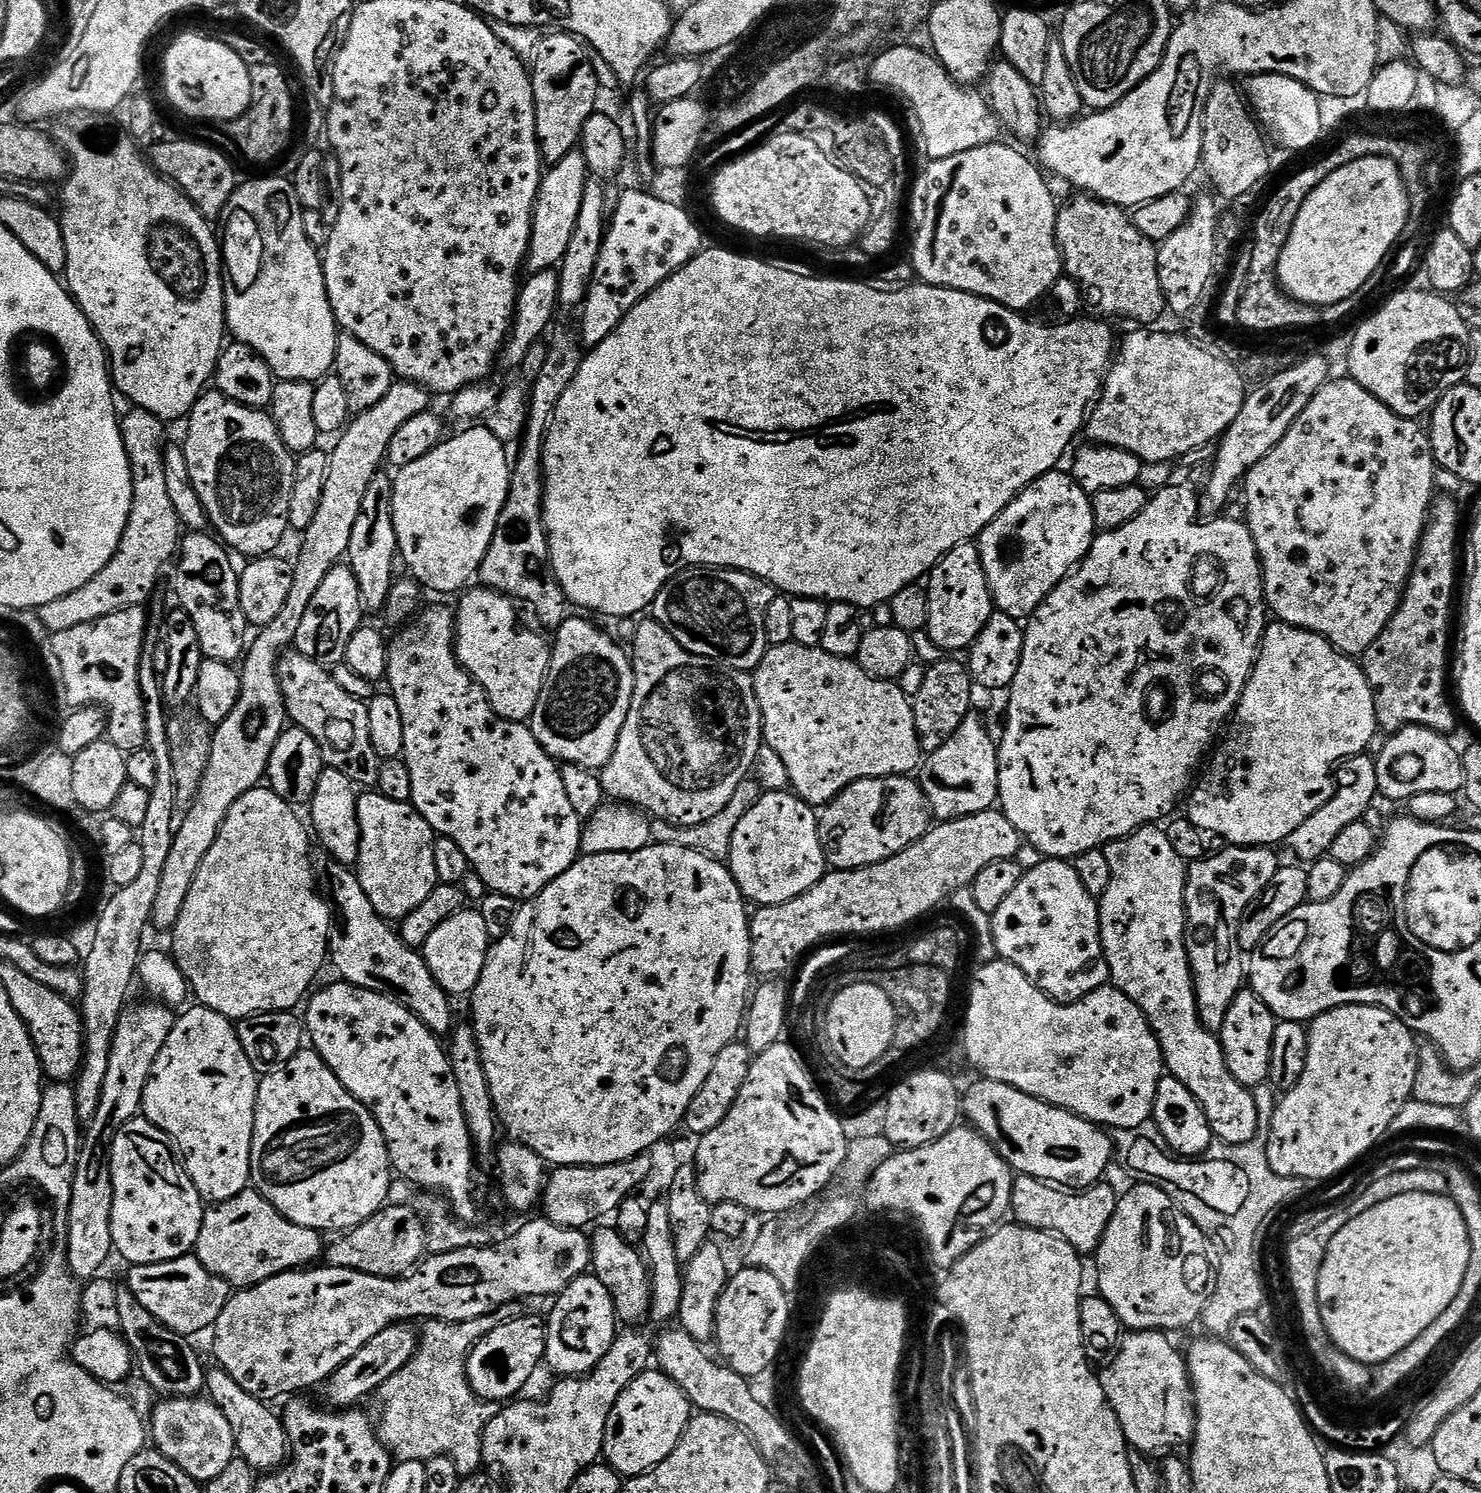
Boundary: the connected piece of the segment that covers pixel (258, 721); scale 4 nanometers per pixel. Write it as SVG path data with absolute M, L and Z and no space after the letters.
M393 383L392 388L386 390L386 398L382 398L378 406L370 406L370 410L353 415L348 427L339 433L337 440L340 441L337 442L336 449L331 449L328 457L326 490L322 490L318 514L314 514L314 522L310 522L308 529L302 533L304 549L301 550L300 557L294 560L290 595L286 598L282 611L278 613L278 618L263 625L257 631L260 633L257 634L256 641L254 636L247 645L238 668L238 702L234 705L234 710L230 710L226 722L215 725L210 762L204 771L202 786L198 786L194 802L176 825L174 846L170 846L170 855L167 856L166 866L162 870L162 883L158 886L158 899L155 900L152 911L153 929L171 930L176 925L178 914L182 914L182 906L186 902L186 894L190 894L190 886L194 886L198 866L202 866L202 858L206 858L210 846L214 846L218 830L230 806L234 806L234 802L238 802L242 794L257 787L265 779L270 754L274 754L274 746L289 723L282 686L278 682L278 662L295 645L298 626L302 626L302 617L306 615L306 609L309 608L318 586L322 586L322 578L326 578L326 574L330 574L330 570L347 557L350 536L361 509L362 498L385 463L390 438L398 434L398 426L402 426L402 422L410 422L414 414L429 411L428 399L428 389L418 384Z

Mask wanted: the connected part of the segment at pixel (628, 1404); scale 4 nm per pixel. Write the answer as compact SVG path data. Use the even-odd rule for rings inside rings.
M660 1370L643 1372L618 1398L606 1422L603 1459L621 1477L643 1476L657 1468L680 1445L694 1407L679 1386Z

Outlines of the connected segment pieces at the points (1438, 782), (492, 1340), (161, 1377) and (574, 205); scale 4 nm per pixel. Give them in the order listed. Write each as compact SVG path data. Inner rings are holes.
M1408 725L1403 730L1393 733L1379 754L1375 755L1375 774L1378 781L1378 794L1394 802L1405 803L1420 793L1450 793L1457 795L1464 789L1463 757L1454 748L1445 733L1420 725Z
M528 1316L522 1317L521 1320L508 1320L505 1324L504 1321L497 1323L496 1328L490 1330L490 1334L483 1336L475 1348L468 1353L468 1381L474 1394L478 1394L485 1402L491 1402L493 1405L496 1403L496 1406L515 1401L523 1393L520 1391L531 1382L536 1367L542 1364L547 1341L545 1325L541 1321L539 1324L538 1321L531 1320Z
M126 1286L117 1290L118 1315L120 1326L118 1332L127 1342L134 1357L135 1367L144 1375L144 1380L164 1398L196 1398L205 1391L206 1367L200 1361L198 1353L192 1349L193 1341L181 1332L170 1330Z
M579 150L566 154L562 162L551 165L543 173L532 210L532 233L526 261L529 273L556 268L564 261L564 255L570 246L570 238L574 235L574 225L578 222L579 208L582 206L582 190L588 185L589 179L586 158Z

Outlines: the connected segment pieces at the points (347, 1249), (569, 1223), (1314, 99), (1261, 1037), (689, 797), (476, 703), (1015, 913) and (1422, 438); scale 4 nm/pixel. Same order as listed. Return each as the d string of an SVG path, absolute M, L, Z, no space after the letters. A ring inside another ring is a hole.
M387 1205L375 1212L366 1222L341 1235L334 1243L325 1247L322 1257L323 1265L327 1268L354 1269L372 1277L402 1278L413 1271L427 1253L427 1226L413 1207Z
M651 1155L636 1156L633 1160L627 1160L621 1164L611 1164L610 1166L570 1166L569 1168L557 1167L548 1177L548 1182L544 1186L542 1197L543 1219L554 1222L563 1228L587 1229L587 1224L592 1224L595 1220L600 1220L603 1216L611 1217L620 1209L620 1203L628 1199L637 1191L636 1187L647 1178L652 1172Z
M1273 72L1251 77L1248 81L1246 98L1257 123L1263 128L1267 139L1286 150L1294 152L1312 147L1324 134L1320 122L1319 97L1304 83Z
M1242 990L1234 998L1230 1010L1226 1010L1226 1018L1219 1030L1220 1045L1226 1058L1226 1066L1238 1082L1249 1090L1260 1084L1268 1083L1270 1074L1270 1046L1274 1046L1274 1030L1277 1019L1271 1010L1262 1002L1257 992Z
M651 618L644 619L639 621L641 624L632 636L633 648L630 648L632 669L636 675L630 714L626 714L618 746L599 777L605 797L635 805L657 820L693 828L710 822L714 814L722 814L726 802L734 798L734 790L749 779L764 739L764 719L749 673L690 654L690 650L683 648L666 626Z
M432 604L429 608L421 607L406 624L397 631L396 637L391 637L388 645L388 675L386 677L387 691L398 702L398 711L402 714L404 727L403 762L410 770L410 786L412 787L411 803L426 818L426 822L437 836L450 838L460 847L468 859L468 867L488 887L489 893L497 892L500 896L509 896L515 902L527 902L536 897L554 878L566 874L570 866L581 855L580 835L582 818L574 814L574 806L570 806L570 797L562 786L560 764L553 760L543 746L534 738L531 727L527 723L515 720L504 720L490 706L488 695L473 676L468 673L456 657L456 614L451 607L444 604Z
M1051 858L1039 862L1041 864L1025 871L1018 886L1014 886L1010 893L1010 898L1006 898L1006 902L1002 902L1002 906L991 913L994 952L999 959L1009 960L1018 966L1018 970L1022 970L1026 978L1030 978L1030 982L1034 982L1034 986L1051 1000L1075 1002L1105 987L1110 980L1100 937L1100 905L1097 897L1090 895L1086 886L1082 886L1082 878L1078 878L1075 863Z
M1343 378L1344 380L1329 379L1328 383L1323 384L1318 390L1318 394L1314 394L1314 398L1302 410L1302 414L1298 414L1298 418L1294 422L1294 426L1290 426L1290 430L1282 438L1282 442L1278 442L1278 446L1274 446L1274 450L1270 450L1270 454L1266 454L1266 458L1262 458L1262 462L1258 462L1248 472L1242 481L1242 492L1244 488L1244 504L1248 507L1248 516L1246 515L1246 523L1250 534L1254 538L1254 546L1258 550L1258 558L1260 559L1260 569L1264 575L1264 602L1269 613L1272 612L1277 621L1289 624L1295 628L1305 628L1307 632L1317 632L1319 636L1324 637L1332 643L1339 652L1345 656L1353 658L1363 657L1364 652L1378 638L1378 634L1382 634L1382 630L1386 630L1386 626L1390 622L1390 618L1398 610L1400 605L1400 597L1404 594L1404 585L1408 583L1408 576L1412 572L1412 566L1416 563L1416 549L1420 546L1420 539L1424 536L1424 526L1428 522L1428 510L1432 506L1434 493L1436 488L1436 472L1438 473L1438 465L1436 457L1432 454L1432 441L1429 433L1419 428L1415 419L1399 416L1394 410L1390 410L1390 406L1386 406L1374 394L1370 394L1370 390L1366 390L1358 381L1351 378Z

